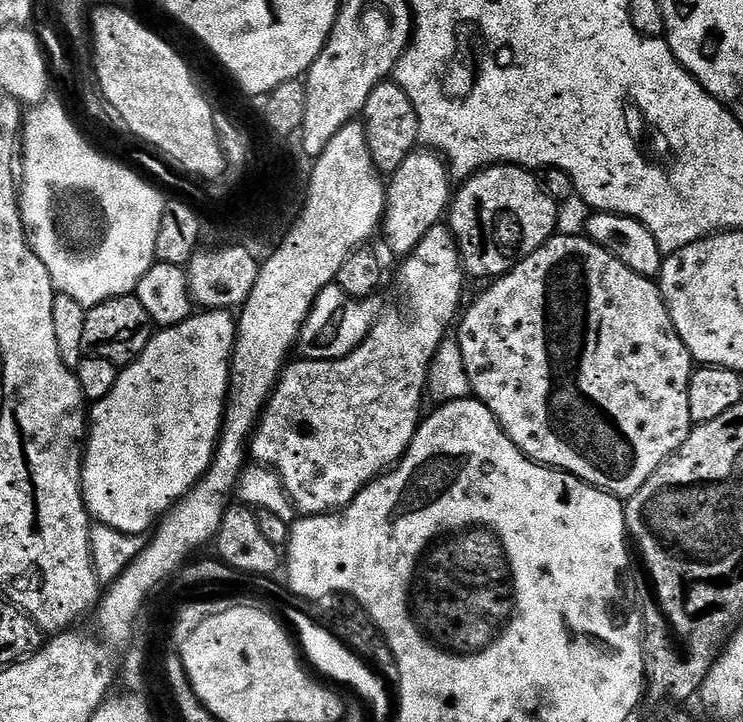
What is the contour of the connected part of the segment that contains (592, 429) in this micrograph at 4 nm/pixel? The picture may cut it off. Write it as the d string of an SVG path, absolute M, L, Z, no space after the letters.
M557 234L538 250L534 250L534 254L513 263L512 269L505 276L493 279L485 288L488 289L469 308L467 305L463 309L458 320L460 333L456 332L454 336L461 346L462 362L469 378L471 395L492 411L509 438L537 464L569 472L571 476L577 476L617 498L631 498L638 494L650 474L654 474L654 470L658 470L662 462L666 462L683 447L694 427L690 414L690 382L694 361L670 318L670 310L662 298L659 283L651 276L643 276L630 270L630 266L589 240L587 235Z

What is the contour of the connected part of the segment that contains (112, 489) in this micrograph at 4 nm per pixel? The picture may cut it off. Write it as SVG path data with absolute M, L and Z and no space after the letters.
M214 309L209 310L200 310L195 314L188 317L187 320L183 320L181 324L176 324L172 328L160 328L159 331L155 333L152 337L152 341L144 347L142 354L137 358L137 360L132 361L131 364L127 365L121 371L118 382L114 386L114 390L110 390L110 394L106 394L106 398L95 401L90 408L90 427L86 433L86 447L82 452L82 467L80 469L80 488L84 491L84 504L88 507L88 515L97 525L104 525L106 527L112 527L116 531L125 532L126 535L132 535L139 537L142 532L146 531L153 527L163 517L165 512L169 512L172 507L178 503L186 493L189 492L192 487L208 472L208 467L212 464L212 455L216 452L216 441L220 436L220 427L224 423L224 406L228 400L228 370L230 367L230 361L232 359L232 351L236 348L236 325L238 323L237 317L233 315L231 311L225 309Z

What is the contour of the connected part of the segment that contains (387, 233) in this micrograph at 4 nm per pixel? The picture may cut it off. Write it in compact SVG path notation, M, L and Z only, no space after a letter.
M413 150L396 172L391 173L386 184L382 236L384 232L384 240L397 258L410 255L418 242L422 242L426 230L445 219L454 195L454 186L448 180L447 163L431 150Z

